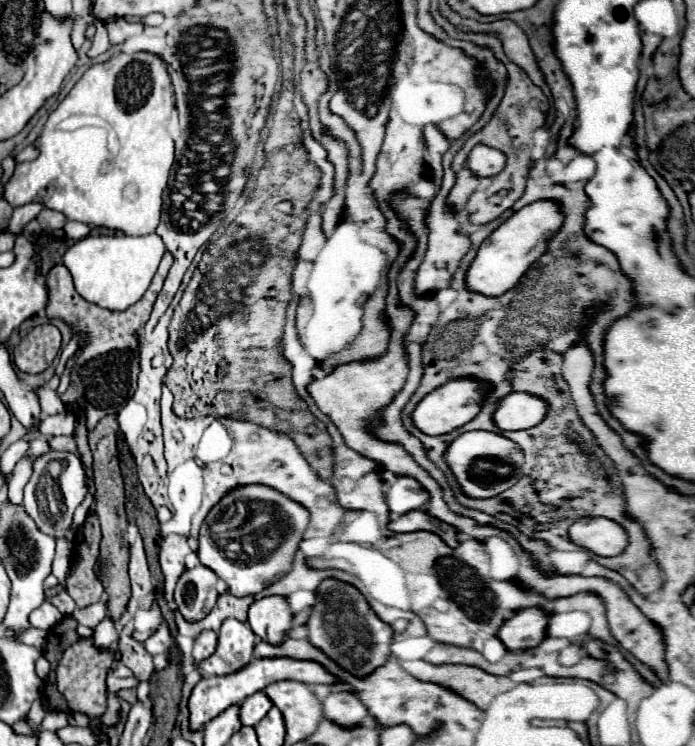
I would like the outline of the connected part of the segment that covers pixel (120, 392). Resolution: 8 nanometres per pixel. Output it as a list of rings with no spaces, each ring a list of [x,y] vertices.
[[[166,250],[162,266],[158,268],[150,288],[146,290],[146,294],[132,306],[128,306],[122,312],[116,310],[108,310],[108,308],[100,308],[98,304],[86,302],[74,288],[72,284],[72,274],[68,272],[68,268],[60,262],[56,266],[50,268],[50,272],[44,278],[44,284],[50,292],[50,304],[46,314],[50,318],[62,318],[66,324],[72,326],[72,330],[80,330],[82,338],[80,344],[84,342],[84,336],[88,334],[88,344],[84,346],[82,354],[76,358],[76,364],[72,368],[70,374],[70,388],[62,394],[62,400],[66,404],[72,406],[72,410],[76,410],[76,404],[80,402],[86,408],[86,418],[88,418],[88,430],[96,428],[98,420],[106,414],[118,412],[126,400],[132,398],[132,394],[136,392],[136,382],[138,382],[138,374],[140,374],[140,344],[136,338],[136,332],[148,322],[152,306],[162,290],[162,284],[168,276],[168,270],[172,266],[172,252]]]

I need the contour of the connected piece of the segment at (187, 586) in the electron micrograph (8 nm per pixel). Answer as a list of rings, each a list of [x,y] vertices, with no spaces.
[[[202,564],[180,576],[174,590],[174,600],[186,620],[200,620],[200,616],[206,616],[214,608],[216,596],[220,594],[218,580],[220,578],[216,572]]]

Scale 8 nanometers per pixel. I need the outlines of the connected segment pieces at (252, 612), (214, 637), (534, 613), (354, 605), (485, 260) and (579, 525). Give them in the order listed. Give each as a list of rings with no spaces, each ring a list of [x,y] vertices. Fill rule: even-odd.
[[[266,596],[248,608],[248,624],[256,636],[266,642],[282,642],[286,630],[292,626],[292,610],[284,596]]]
[[[204,630],[196,642],[194,642],[194,648],[192,648],[192,656],[194,660],[204,660],[208,658],[214,650],[216,650],[216,642],[218,642],[218,634],[212,632],[212,630]]]
[[[524,608],[518,610],[510,620],[502,624],[498,630],[498,638],[504,642],[508,650],[524,650],[540,644],[546,636],[550,616],[540,608]]]
[[[326,578],[320,582],[316,596],[318,600],[312,606],[312,614],[306,622],[308,640],[314,646],[322,648],[332,660],[356,676],[366,676],[372,672],[372,668],[378,668],[384,664],[384,660],[388,660],[394,630],[390,624],[378,618],[356,586],[336,578]]]
[[[536,200],[522,210],[514,212],[490,238],[486,238],[474,258],[466,282],[468,288],[486,296],[502,296],[510,288],[518,284],[518,280],[526,274],[528,268],[548,250],[548,240],[560,230],[564,222],[564,208],[560,208],[560,200]]]
[[[580,518],[570,528],[570,540],[598,556],[616,556],[628,546],[628,532],[608,518]]]

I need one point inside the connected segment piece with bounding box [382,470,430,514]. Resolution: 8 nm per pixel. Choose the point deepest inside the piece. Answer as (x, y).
(401, 498)

